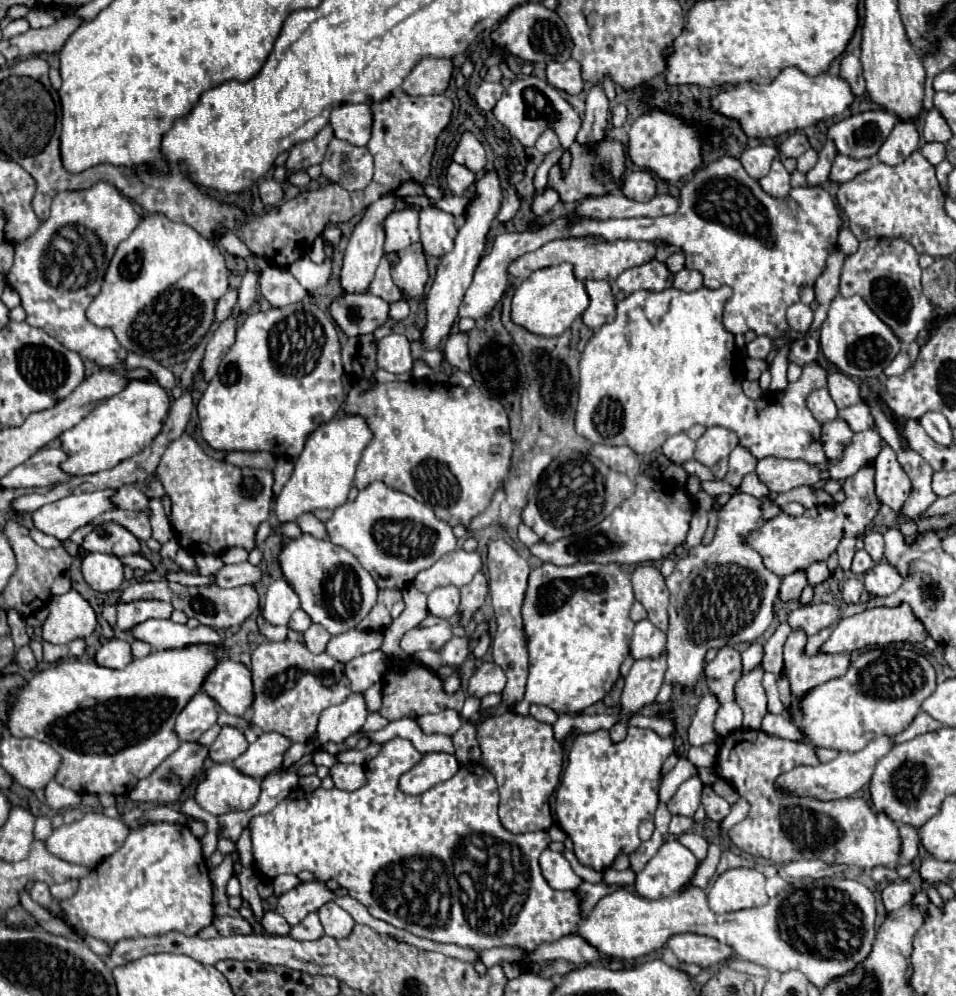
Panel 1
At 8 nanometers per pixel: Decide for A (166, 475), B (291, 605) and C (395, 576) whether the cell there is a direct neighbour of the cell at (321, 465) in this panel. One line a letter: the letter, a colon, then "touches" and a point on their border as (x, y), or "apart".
A: touches (271, 509)
B: apart
C: touches (341, 504)

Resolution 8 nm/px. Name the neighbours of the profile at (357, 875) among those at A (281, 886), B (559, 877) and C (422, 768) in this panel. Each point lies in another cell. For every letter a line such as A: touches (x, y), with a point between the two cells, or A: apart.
A: touches (283, 873)
B: touches (541, 871)
C: touches (426, 790)

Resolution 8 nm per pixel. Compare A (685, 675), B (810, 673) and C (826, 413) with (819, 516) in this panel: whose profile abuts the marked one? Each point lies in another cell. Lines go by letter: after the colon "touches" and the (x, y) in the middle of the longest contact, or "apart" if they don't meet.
A: touches (757, 552)
B: apart
C: apart

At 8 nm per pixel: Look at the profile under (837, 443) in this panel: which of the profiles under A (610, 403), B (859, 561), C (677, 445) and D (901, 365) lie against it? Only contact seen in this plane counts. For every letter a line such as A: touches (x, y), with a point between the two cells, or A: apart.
A: touches (821, 442)
B: apart
C: apart
D: apart

